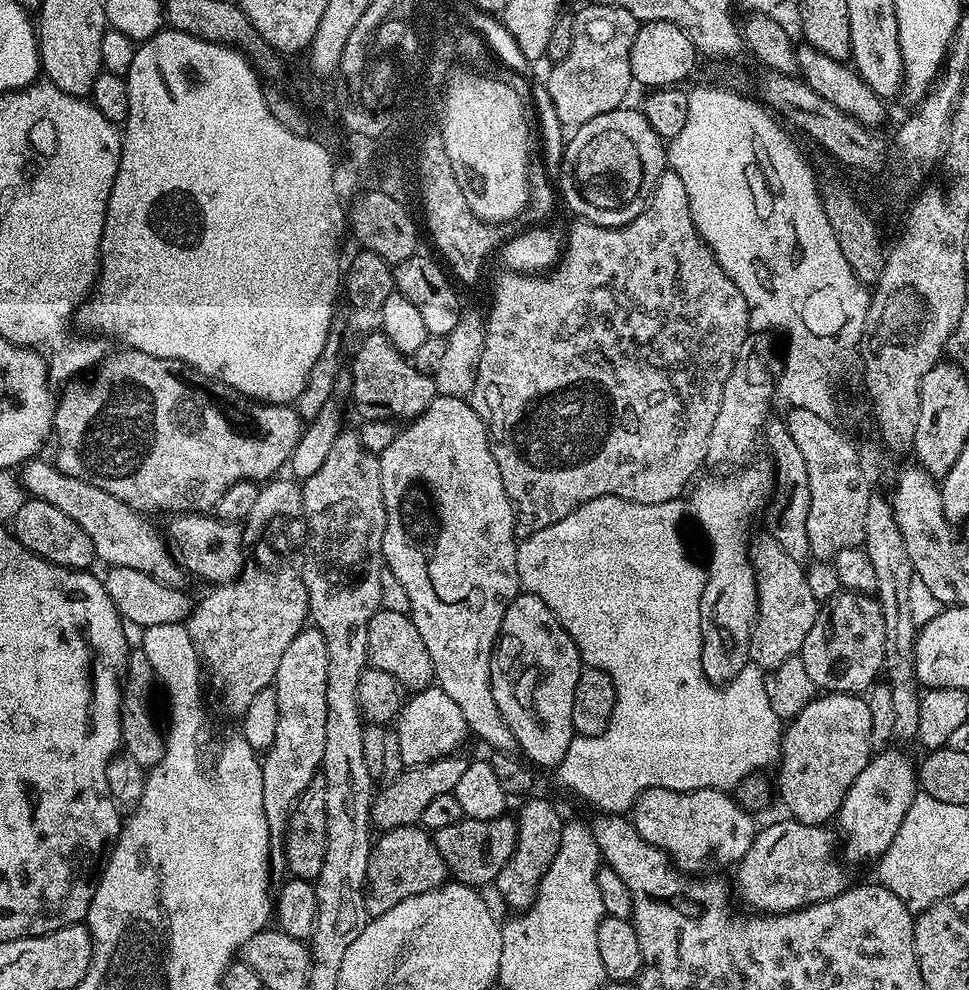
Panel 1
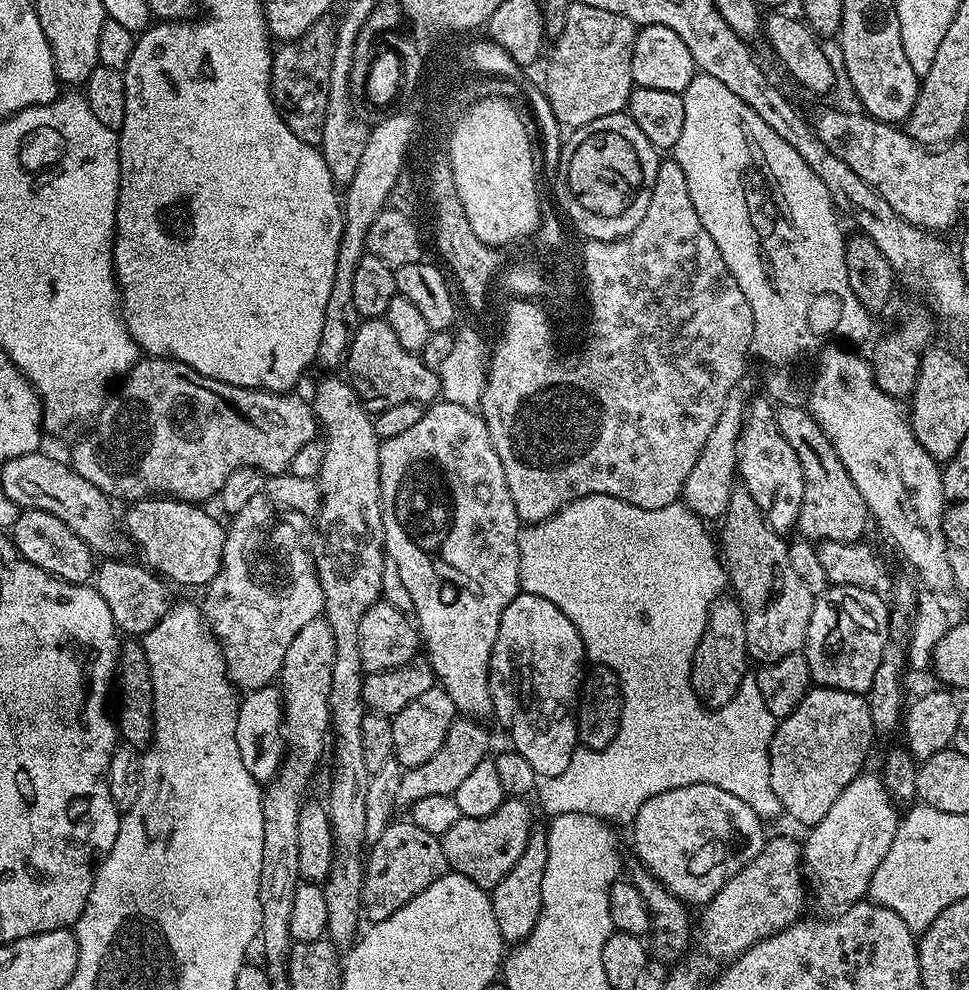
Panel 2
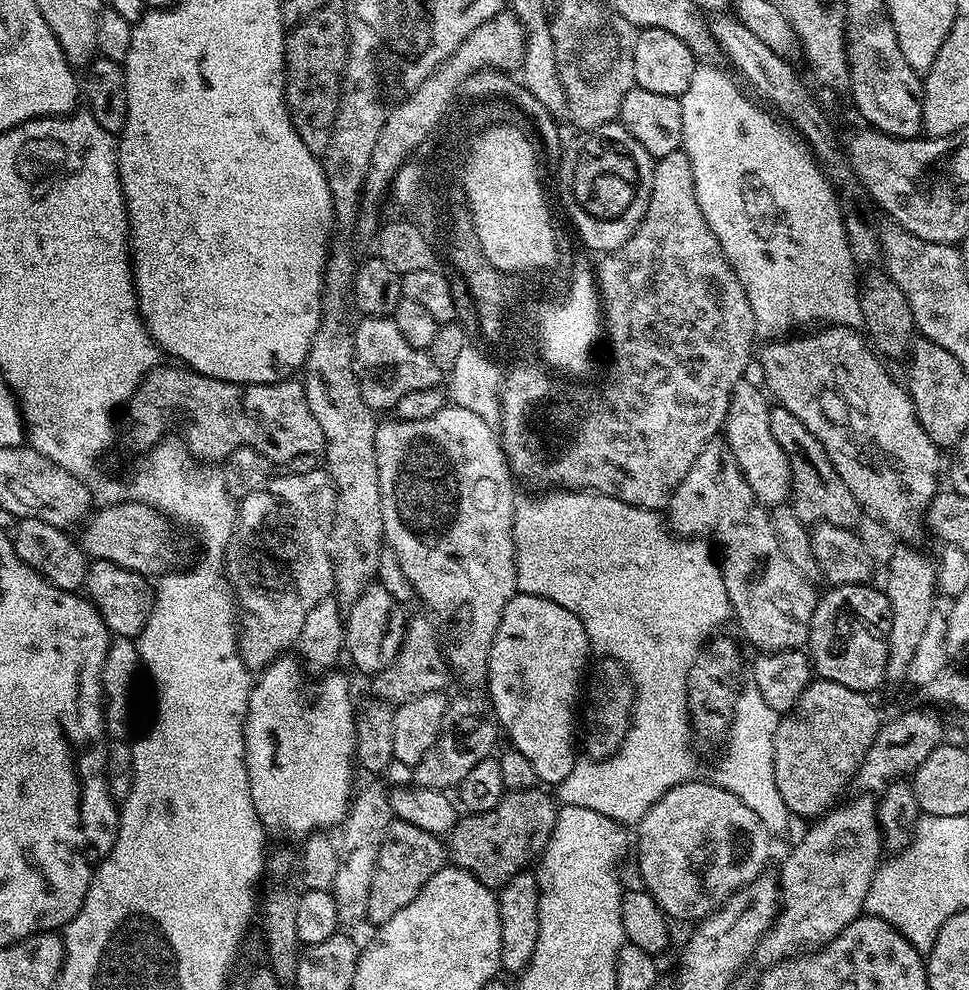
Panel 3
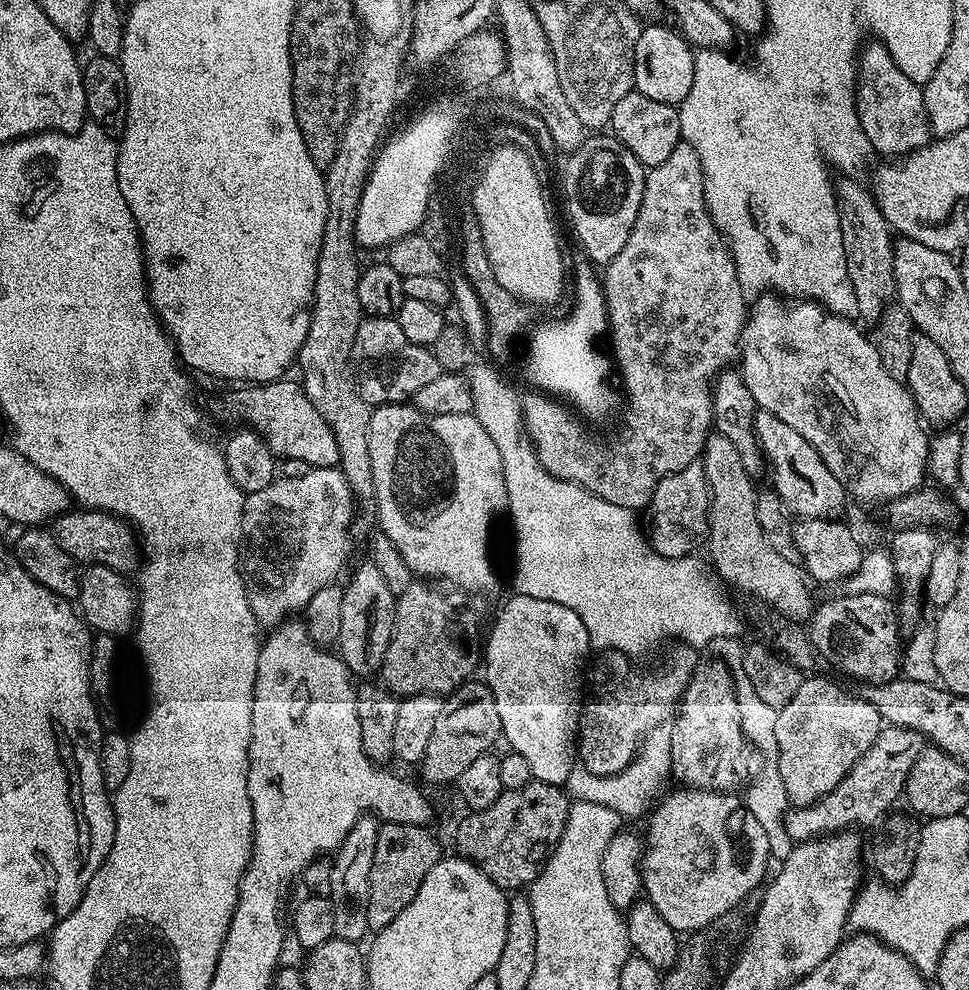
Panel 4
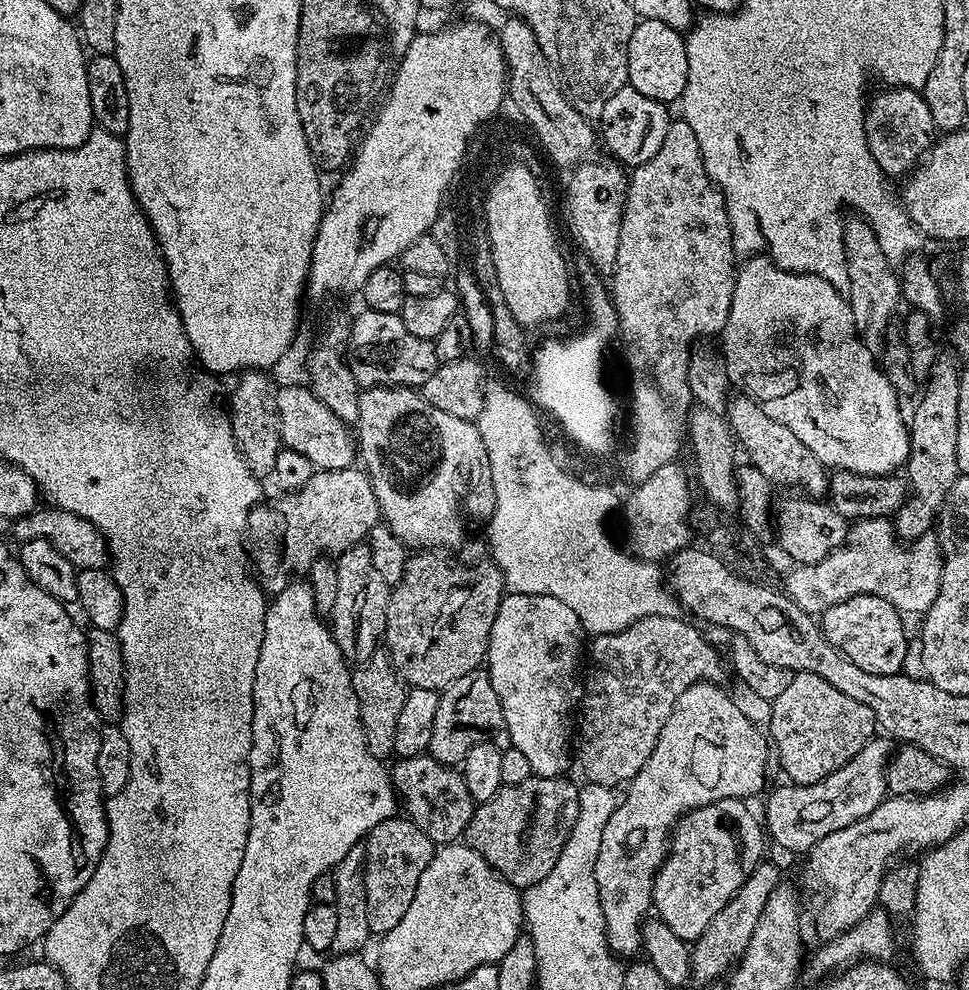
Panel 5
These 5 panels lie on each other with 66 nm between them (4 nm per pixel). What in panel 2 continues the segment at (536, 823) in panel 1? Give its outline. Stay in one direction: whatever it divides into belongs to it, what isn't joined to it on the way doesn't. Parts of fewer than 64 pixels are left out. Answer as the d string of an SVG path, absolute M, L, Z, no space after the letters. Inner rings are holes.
M544 830L533 831L526 842L526 850L518 862L510 869L510 874L490 889L494 918L502 934L505 945L515 946L524 943L534 930L542 910L542 878L546 878L546 858L548 857L548 833Z

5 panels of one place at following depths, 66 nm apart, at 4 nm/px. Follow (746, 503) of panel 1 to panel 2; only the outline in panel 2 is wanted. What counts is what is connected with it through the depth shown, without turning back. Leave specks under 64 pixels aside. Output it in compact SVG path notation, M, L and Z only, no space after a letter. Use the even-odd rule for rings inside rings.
M717 598L708 611L706 630L696 647L692 659L692 689L704 705L715 710L735 700L741 691L750 657L746 642L744 609L735 599Z

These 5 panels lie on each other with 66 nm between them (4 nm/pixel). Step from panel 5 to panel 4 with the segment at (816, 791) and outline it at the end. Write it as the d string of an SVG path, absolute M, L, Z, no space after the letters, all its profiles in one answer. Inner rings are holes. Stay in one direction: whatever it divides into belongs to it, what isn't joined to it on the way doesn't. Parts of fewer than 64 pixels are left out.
M895 726L881 727L878 738L874 738L874 746L870 746L870 750L866 750L866 754L862 754L854 766L850 766L846 776L821 800L789 807L784 815L786 834L794 842L803 842L860 826L856 824L872 824L876 819L879 821L895 805L892 803L901 799L910 766L918 754L922 754L924 747L926 739L920 732Z

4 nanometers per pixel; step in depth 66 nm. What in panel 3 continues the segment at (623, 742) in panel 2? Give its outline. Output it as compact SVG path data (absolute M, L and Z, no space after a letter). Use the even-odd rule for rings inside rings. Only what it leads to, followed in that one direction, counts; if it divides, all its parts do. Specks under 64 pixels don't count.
M552 490L547 494L540 494L544 496L524 496L521 495L516 501L516 513L514 514L514 526L512 527L512 533L514 534L514 542L516 543L516 587L521 593L525 596L541 596L547 600L553 600L558 602L558 606L566 606L566 610L573 612L576 617L582 622L582 626L586 630L588 635L588 643L590 645L591 651L593 653L599 654L601 657L617 660L623 668L628 671L628 677L632 679L632 724L628 727L628 733L626 738L622 742L622 746L617 752L611 756L609 760L594 760L591 758L580 758L577 759L574 770L570 770L570 774L566 774L566 778L562 778L560 784L555 785L554 796L557 801L563 806L586 806L586 810L595 810L598 814L606 814L606 818L614 818L614 822L625 826L636 826L639 825L641 818L646 814L646 810L650 810L650 806L654 806L654 802L658 802L658 798L662 798L662 794L666 794L666 790L670 790L674 786L679 784L684 784L686 781L693 779L697 775L696 772L696 756L692 753L692 740L694 741L694 733L692 731L692 721L690 719L690 713L688 710L688 675L690 674L690 666L694 666L696 661L697 654L700 653L700 649L708 643L710 637L713 635L712 632L715 630L719 624L724 624L727 620L730 620L730 617L733 615L732 603L730 598L726 594L726 582L722 578L720 573L720 566L717 560L717 557L714 555L713 549L710 547L709 541L704 538L681 538L673 534L665 520L665 517L661 515L659 511L650 509L650 508L639 508L638 506L630 506L626 502L622 502L618 498L610 498L609 496L601 496L595 492L590 492L587 490ZM755 686L747 689L746 695L737 700L732 722L728 725L726 739L723 741L724 753L716 760L712 768L711 783L720 788L730 790L766 826L769 837L776 838L788 828L790 813L786 802L782 802L782 794L778 794L774 782L774 734L780 725L781 713L770 710L762 694L758 694Z

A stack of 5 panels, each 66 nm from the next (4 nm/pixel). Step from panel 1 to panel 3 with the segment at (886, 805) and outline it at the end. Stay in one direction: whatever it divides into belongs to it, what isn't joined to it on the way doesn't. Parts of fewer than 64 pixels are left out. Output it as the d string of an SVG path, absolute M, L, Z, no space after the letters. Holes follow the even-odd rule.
M868 794L857 797L857 800L850 801L845 808L833 807L819 817L813 823L816 825L793 846L792 853L785 858L784 866L778 871L780 911L776 914L772 929L756 943L754 960L755 963L760 963L760 966L776 964L789 956L829 944L864 912L866 890L870 890L870 882L882 863L882 837L880 822L876 817L877 801Z

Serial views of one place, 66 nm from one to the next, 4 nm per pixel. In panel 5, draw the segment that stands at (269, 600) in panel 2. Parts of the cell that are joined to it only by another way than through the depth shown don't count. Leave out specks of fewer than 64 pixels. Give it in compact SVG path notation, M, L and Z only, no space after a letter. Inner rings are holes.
M353 466L342 470L313 471L312 476L291 494L280 494L277 500L265 499L248 512L246 529L246 556L254 569L255 579L265 593L277 594L293 583L295 572L307 573L317 557L325 553L339 554L353 548L367 537L374 525L381 523L378 498L374 498L374 486L363 467Z

